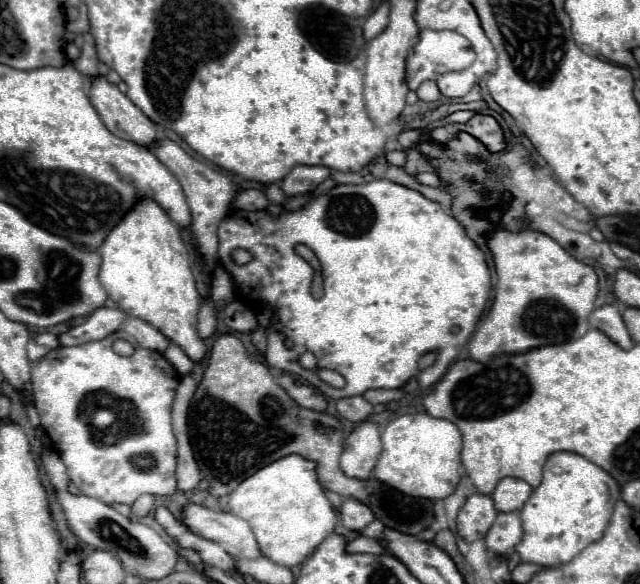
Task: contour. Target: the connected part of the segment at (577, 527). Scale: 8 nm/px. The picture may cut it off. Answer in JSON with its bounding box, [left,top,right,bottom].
[515,451,621,567]

